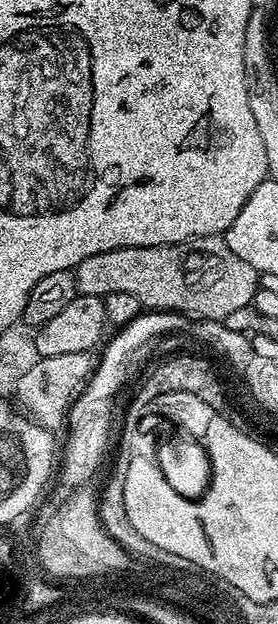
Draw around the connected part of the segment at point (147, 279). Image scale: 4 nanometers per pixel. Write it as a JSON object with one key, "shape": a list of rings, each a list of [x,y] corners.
{"shape":[[[200,236],[193,240],[188,240],[184,244],[161,244],[158,248],[117,248],[100,254],[92,254],[92,258],[84,258],[84,262],[80,262],[77,268],[73,269],[73,274],[81,295],[104,298],[108,294],[132,294],[132,298],[136,298],[142,303],[143,309],[157,310],[162,313],[177,313],[198,321],[229,321],[229,316],[234,316],[237,312],[244,311],[245,308],[249,309],[254,303],[254,295],[260,290],[259,272],[252,266],[248,266],[248,262],[244,262],[244,258],[236,258],[236,254],[232,254],[232,250],[226,245],[225,239],[218,236]]]}

